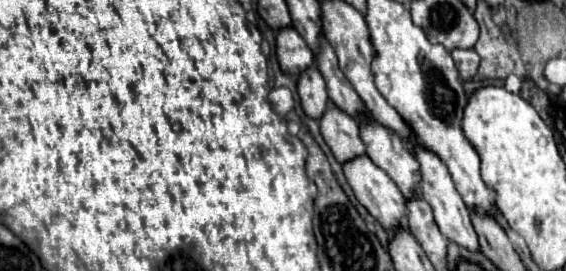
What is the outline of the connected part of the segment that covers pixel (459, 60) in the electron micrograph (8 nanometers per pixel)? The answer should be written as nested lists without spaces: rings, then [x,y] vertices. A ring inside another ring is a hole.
[[[455,49],[455,51],[451,51],[451,55],[453,55],[455,67],[457,67],[461,79],[463,81],[473,79],[477,73],[477,67],[479,67],[479,55],[473,49]]]

